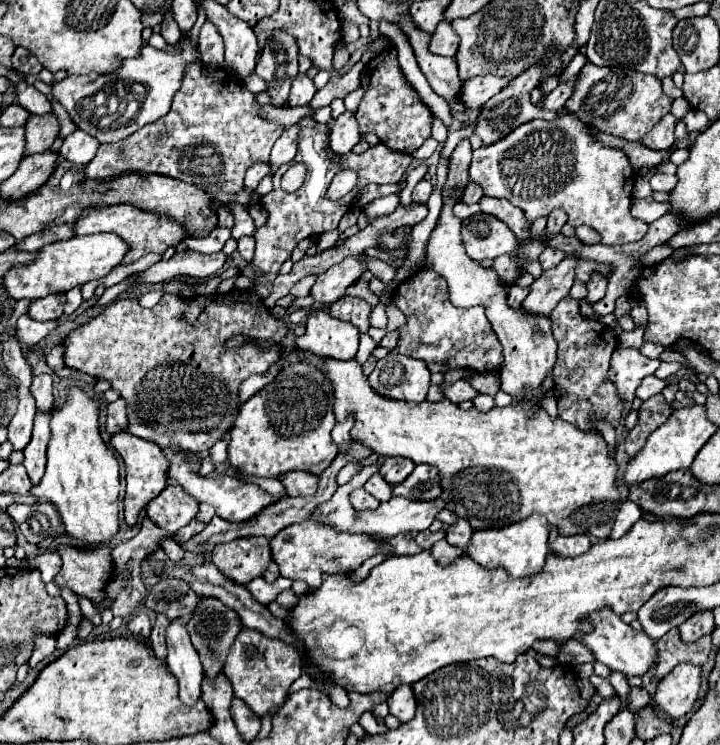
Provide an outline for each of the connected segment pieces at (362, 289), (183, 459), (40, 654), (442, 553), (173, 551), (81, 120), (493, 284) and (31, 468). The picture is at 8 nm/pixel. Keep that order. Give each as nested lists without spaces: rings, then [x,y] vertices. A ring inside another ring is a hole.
[[[350,286],[345,296],[356,296],[366,300],[372,307],[375,307],[379,302],[379,297],[373,294],[368,286]]]
[[[170,452],[168,454],[170,460],[170,470],[168,470],[168,478],[172,478],[178,486],[182,486],[182,490],[186,494],[190,494],[192,498],[196,498],[200,504],[210,504],[216,508],[216,514],[228,522],[242,522],[246,518],[256,516],[264,506],[272,504],[274,498],[264,492],[260,486],[256,484],[248,484],[242,482],[240,478],[234,476],[226,476],[226,474],[216,474],[216,476],[202,476],[200,474],[200,464],[204,460],[204,454],[192,454],[192,452]]]
[[[34,634],[34,652],[30,656],[30,668],[34,668],[44,656],[52,654],[56,650],[56,636],[48,634]]]
[[[440,540],[440,542],[436,542],[436,546],[432,546],[432,556],[440,566],[452,564],[456,558],[460,558],[460,554],[462,554],[462,550],[456,546],[450,546],[446,540]]]
[[[162,538],[160,540],[160,548],[166,552],[166,556],[170,558],[170,560],[180,560],[182,556],[184,556],[184,550],[182,550],[182,546],[178,546],[172,538]]]
[[[190,40],[184,42],[180,54],[170,54],[156,50],[152,46],[144,46],[138,58],[126,58],[122,60],[120,68],[112,74],[98,74],[90,72],[84,76],[66,76],[60,82],[52,84],[52,100],[62,104],[66,112],[70,114],[72,122],[92,134],[98,142],[118,142],[136,132],[140,126],[154,122],[156,118],[162,118],[168,112],[168,106],[172,102],[172,94],[180,88],[180,78],[184,74],[184,66],[198,62],[198,46]],[[120,80],[124,88],[134,88],[134,98],[94,98],[98,90],[102,90],[106,84]],[[142,86],[140,92],[136,92]]]
[[[462,140],[452,152],[450,172],[444,186],[444,206],[440,212],[438,226],[432,230],[428,246],[426,246],[426,268],[440,272],[448,282],[450,300],[454,306],[476,306],[482,304],[486,308],[486,316],[504,348],[504,362],[500,366],[500,390],[510,394],[518,402],[528,402],[534,408],[540,408],[540,400],[546,396],[556,396],[556,388],[544,390],[542,384],[546,376],[552,374],[556,364],[556,342],[552,338],[550,322],[544,316],[530,316],[524,310],[512,310],[506,304],[506,290],[498,284],[498,274],[492,268],[482,268],[478,262],[466,256],[462,240],[460,240],[460,220],[452,214],[452,206],[456,204],[452,190],[468,184],[468,162],[472,158],[472,148],[468,140]]]
[[[36,412],[34,416],[34,432],[32,432],[32,440],[24,450],[24,466],[32,478],[34,484],[40,482],[40,478],[44,476],[44,468],[46,468],[46,448],[52,436],[50,430],[50,412]]]

